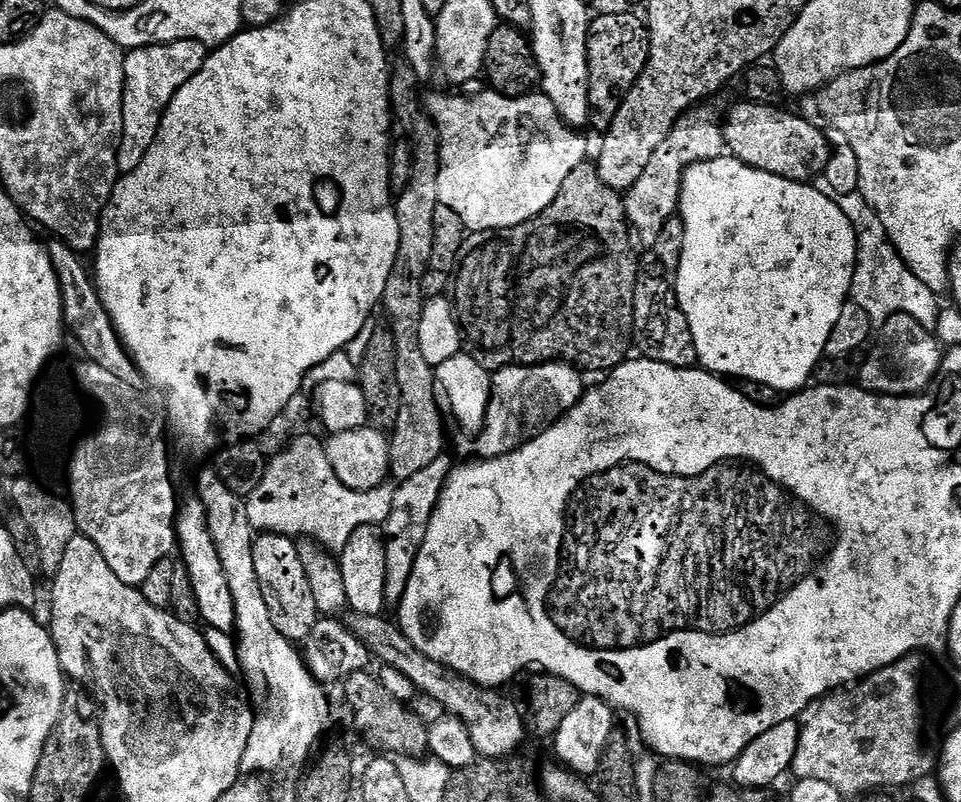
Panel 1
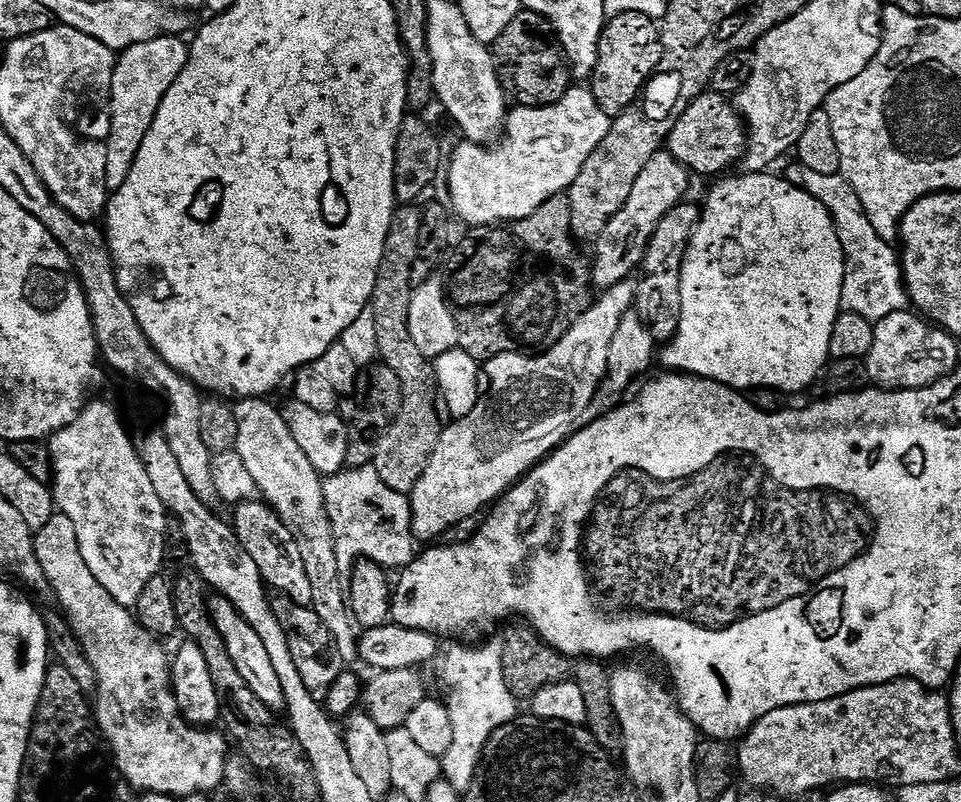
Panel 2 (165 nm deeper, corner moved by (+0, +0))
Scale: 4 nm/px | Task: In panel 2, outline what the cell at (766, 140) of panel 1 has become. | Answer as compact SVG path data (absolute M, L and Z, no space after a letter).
M706 90L678 118L674 130L666 137L666 151L689 173L700 176L716 176L727 173L731 164L743 161L748 146L748 133L744 117L736 110L729 97Z

